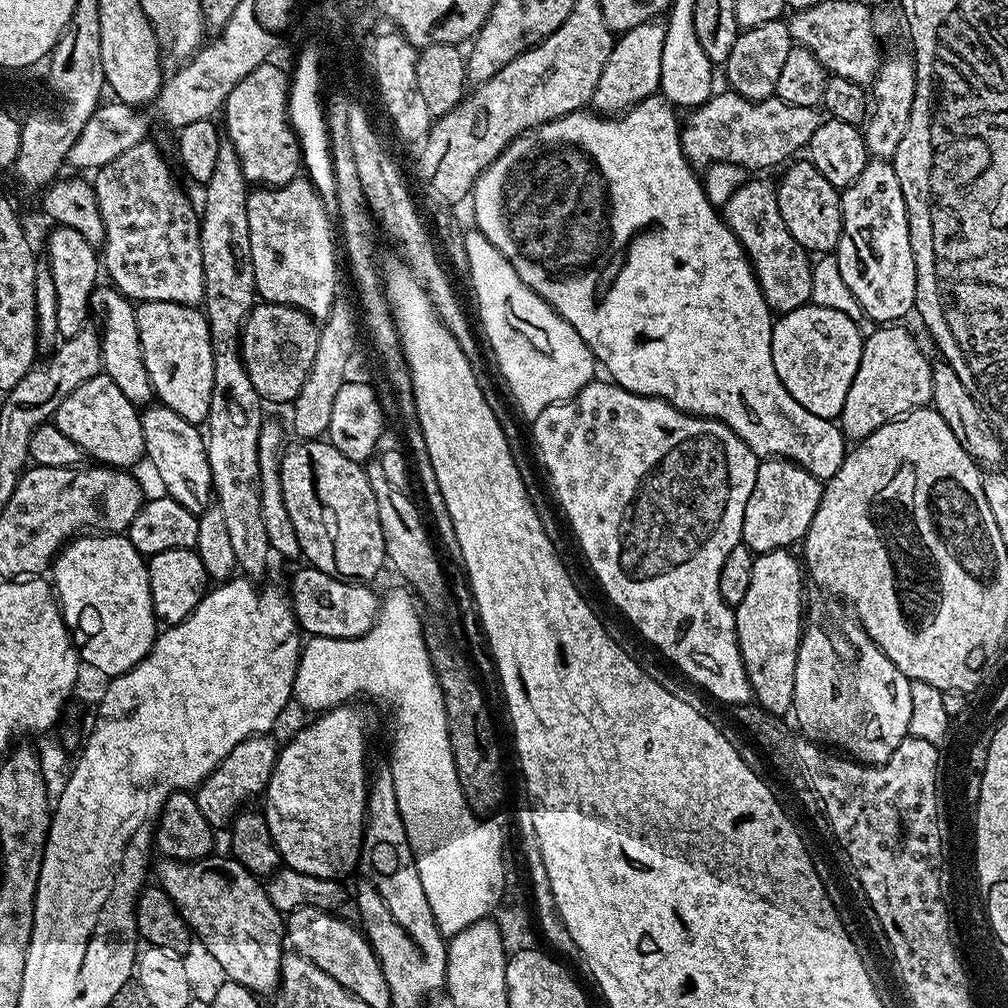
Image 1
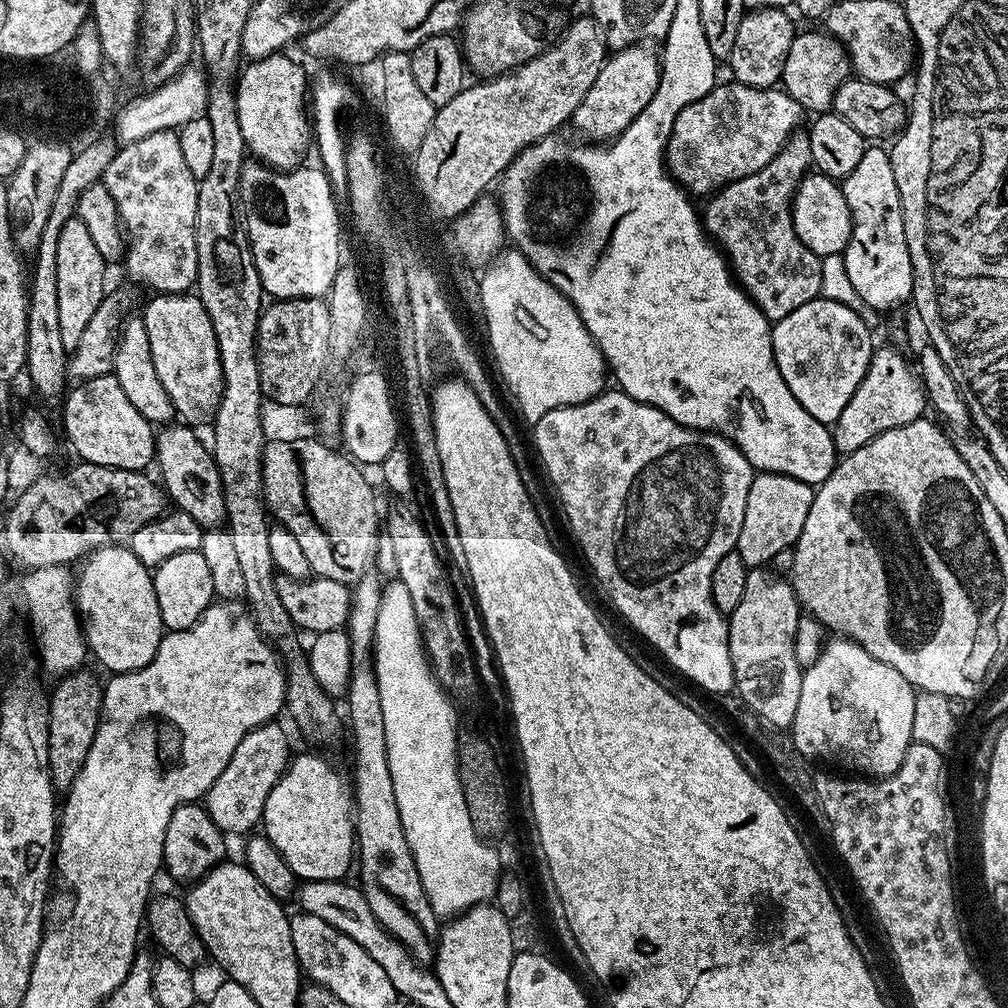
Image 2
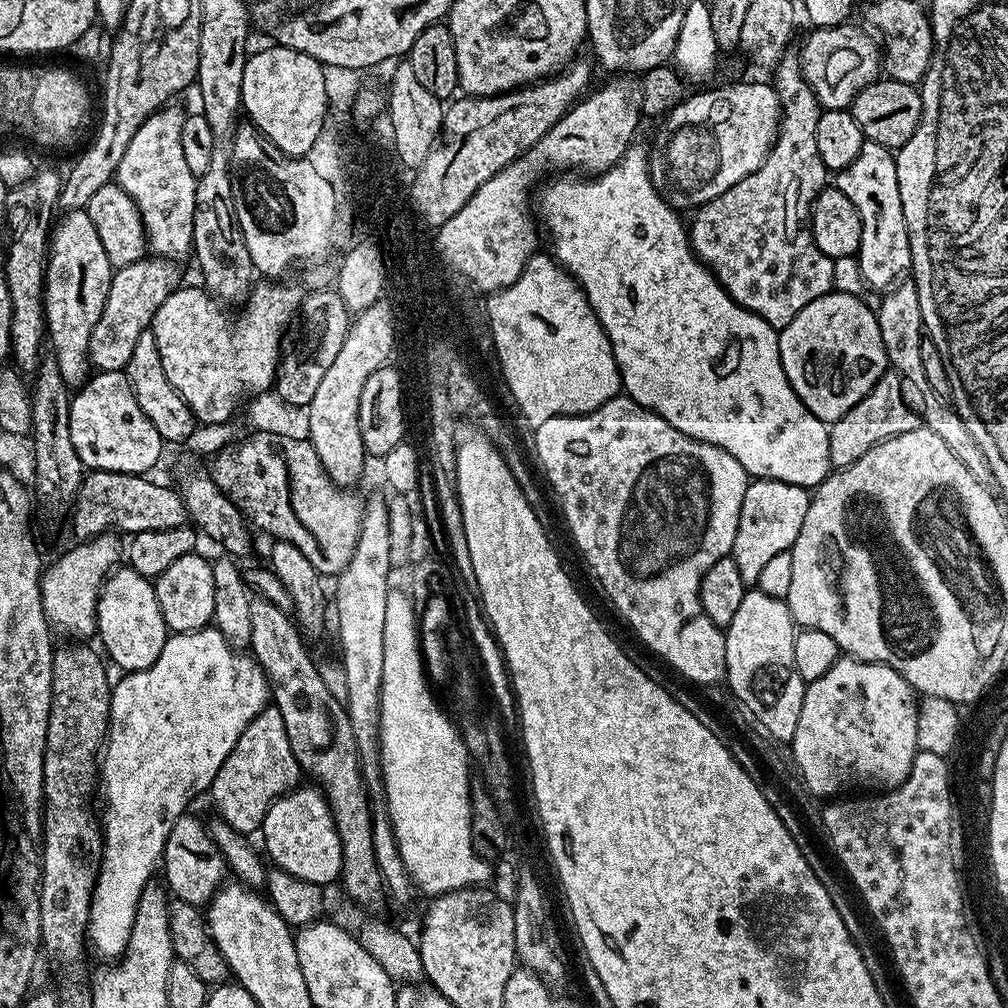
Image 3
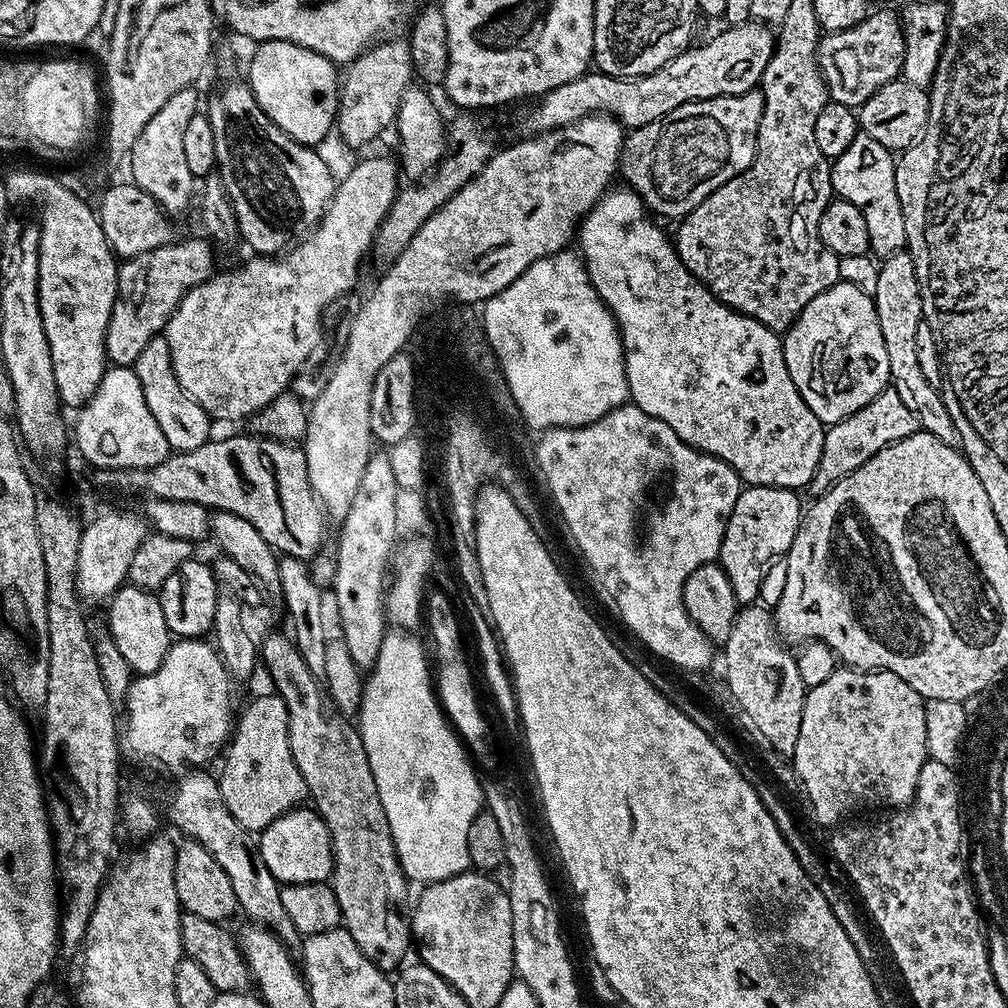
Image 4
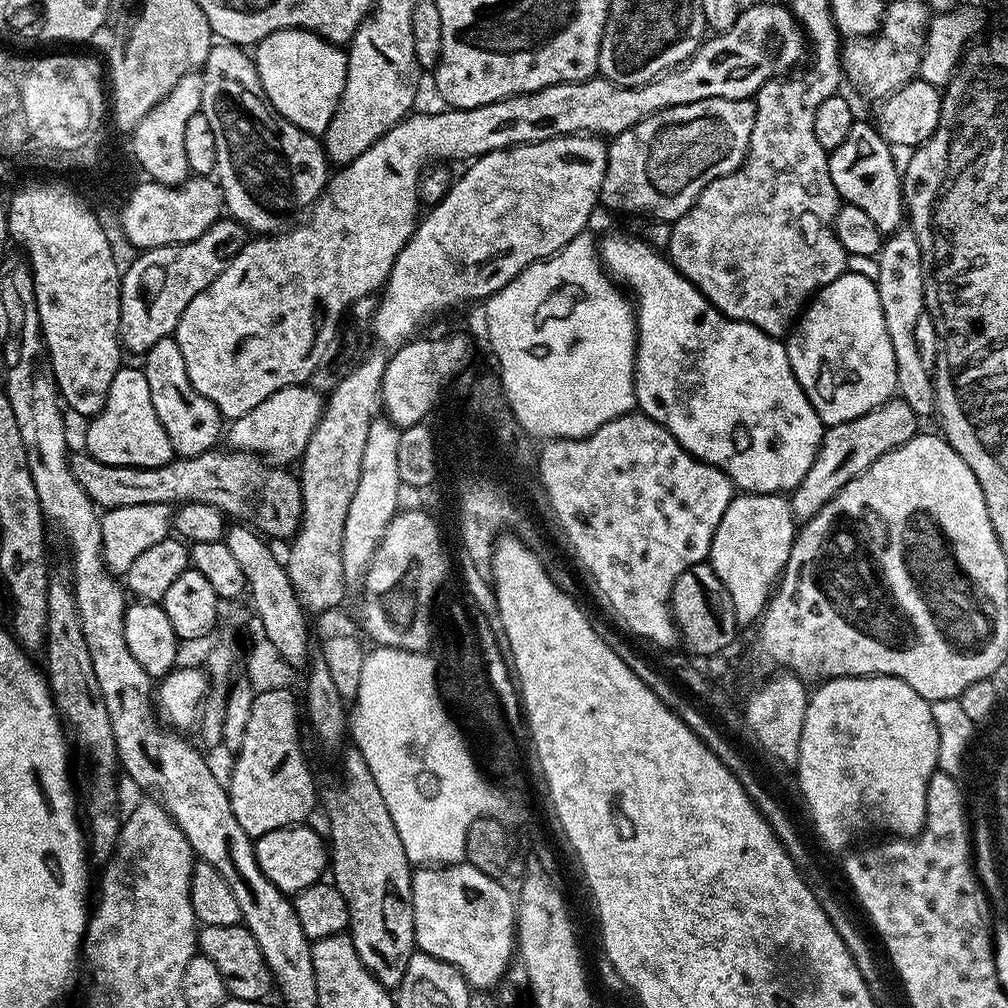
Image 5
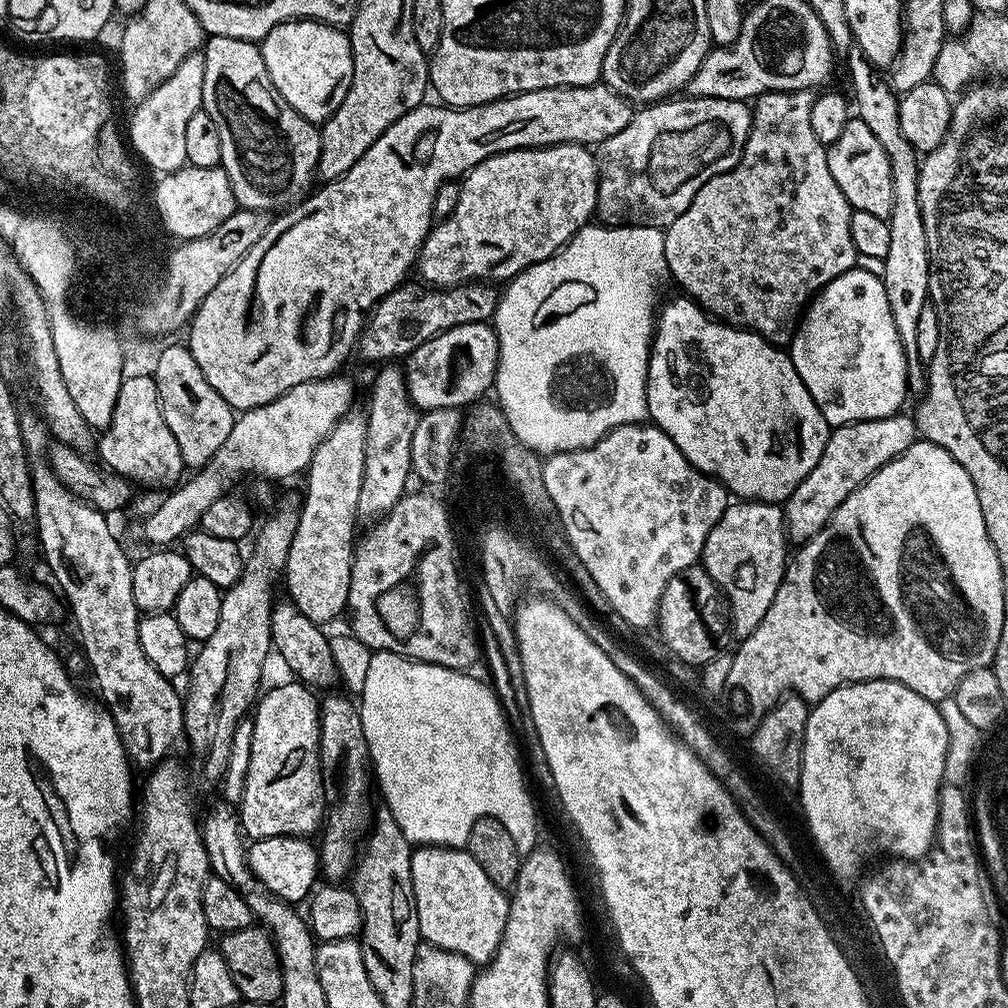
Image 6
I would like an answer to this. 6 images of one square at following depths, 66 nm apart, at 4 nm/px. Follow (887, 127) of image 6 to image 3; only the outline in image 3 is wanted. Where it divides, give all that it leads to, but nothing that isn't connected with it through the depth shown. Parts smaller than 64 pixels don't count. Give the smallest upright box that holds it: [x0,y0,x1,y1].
[875,278,993,486]

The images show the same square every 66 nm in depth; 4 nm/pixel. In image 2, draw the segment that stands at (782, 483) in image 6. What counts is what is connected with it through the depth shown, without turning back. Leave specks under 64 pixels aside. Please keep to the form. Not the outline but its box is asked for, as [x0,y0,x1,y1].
[498,93,838,486]

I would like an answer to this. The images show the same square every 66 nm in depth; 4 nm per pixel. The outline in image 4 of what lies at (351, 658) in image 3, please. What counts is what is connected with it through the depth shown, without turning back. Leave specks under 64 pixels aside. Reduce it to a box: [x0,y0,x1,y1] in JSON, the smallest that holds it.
[331,454,398,670]

